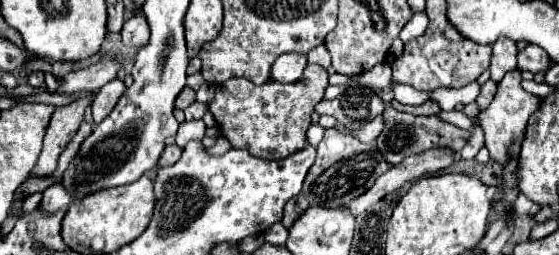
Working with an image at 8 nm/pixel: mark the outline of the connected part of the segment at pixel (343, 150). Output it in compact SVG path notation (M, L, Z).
M326 129L324 139L318 145L316 161L306 175L302 195L300 195L300 199L294 197L286 203L282 225L286 229L290 229L290 225L298 219L298 211L304 213L306 209L310 209L314 205L328 207L328 209L348 205L358 195L366 193L374 185L376 177L382 171L384 171L384 157L382 157L382 153L378 153L376 145L366 145L366 143L354 139L354 137L342 135L336 129Z

